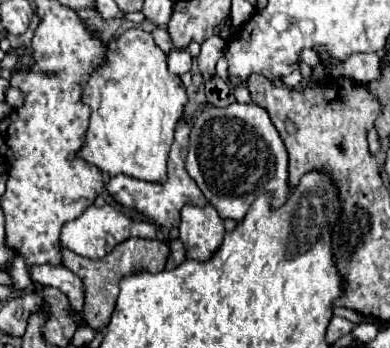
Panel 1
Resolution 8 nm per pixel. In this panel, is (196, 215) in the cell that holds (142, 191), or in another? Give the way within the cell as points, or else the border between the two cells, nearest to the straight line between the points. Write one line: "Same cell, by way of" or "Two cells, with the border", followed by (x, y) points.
Two cells, with the border (178, 227), (178, 225), (180, 224), (181, 210), (186, 205), (205, 206), (205, 204), (208, 203)

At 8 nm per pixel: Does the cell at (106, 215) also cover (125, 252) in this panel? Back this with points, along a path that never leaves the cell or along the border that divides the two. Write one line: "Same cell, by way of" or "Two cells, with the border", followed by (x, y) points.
Two cells, with the border (61, 248), (68, 248), (71, 252), (85, 258), (101, 259), (107, 256), (108, 253), (111, 253), (121, 242), (129, 238), (156, 239)

